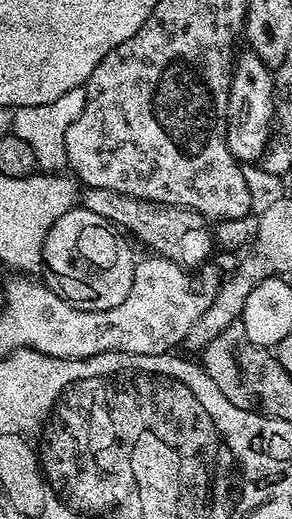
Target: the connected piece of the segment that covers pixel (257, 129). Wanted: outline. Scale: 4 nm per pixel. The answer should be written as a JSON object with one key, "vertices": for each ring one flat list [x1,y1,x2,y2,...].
{"vertices":[[243,50,235,57,231,70,227,103,227,145,240,162,259,162,275,123,275,77,256,52]]}

